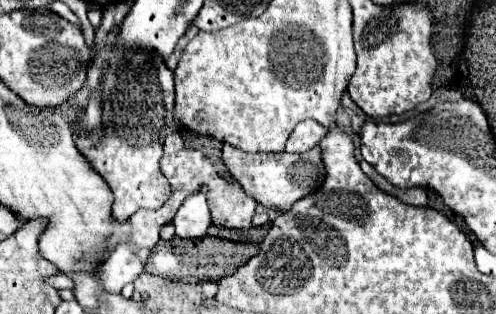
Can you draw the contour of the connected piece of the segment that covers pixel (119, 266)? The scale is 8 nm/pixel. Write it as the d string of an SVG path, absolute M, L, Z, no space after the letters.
M120 243L110 257L104 261L100 279L106 291L120 293L126 283L132 283L140 273L144 271L142 261L138 255L130 249L128 243Z

